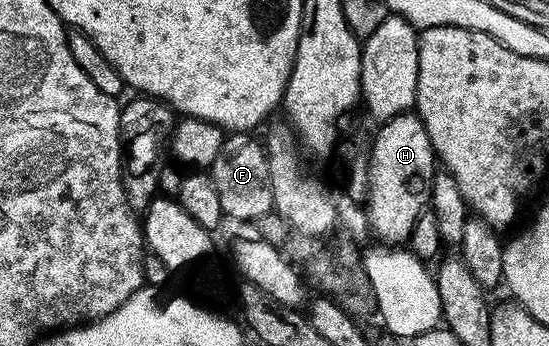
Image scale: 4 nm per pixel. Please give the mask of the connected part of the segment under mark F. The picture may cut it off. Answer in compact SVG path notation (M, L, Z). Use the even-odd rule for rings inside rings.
M231 134L226 137L221 146L221 154L211 164L209 174L213 178L213 186L217 186L217 195L221 198L221 210L224 217L235 220L251 220L258 222L263 216L272 215L275 203L273 202L273 186L269 178L267 154L262 143L254 140L251 134Z

